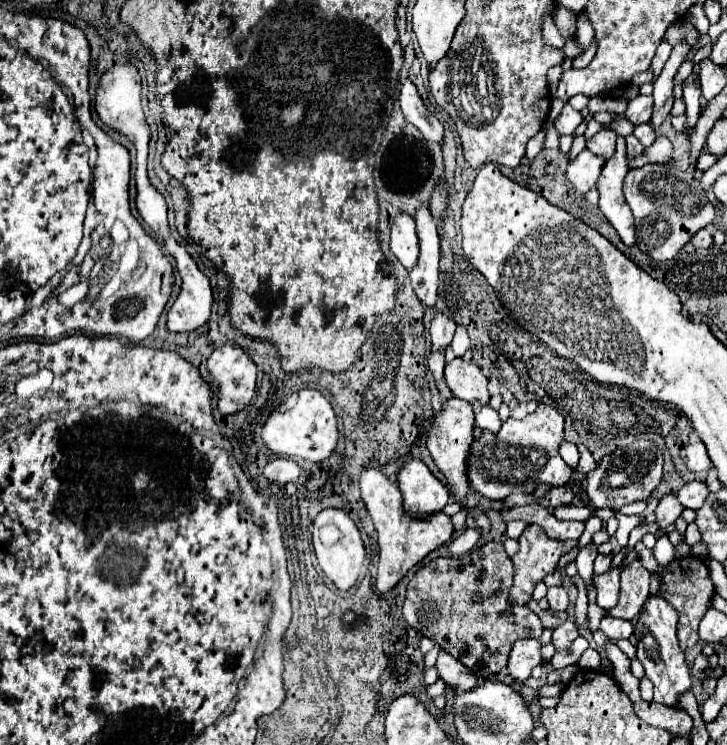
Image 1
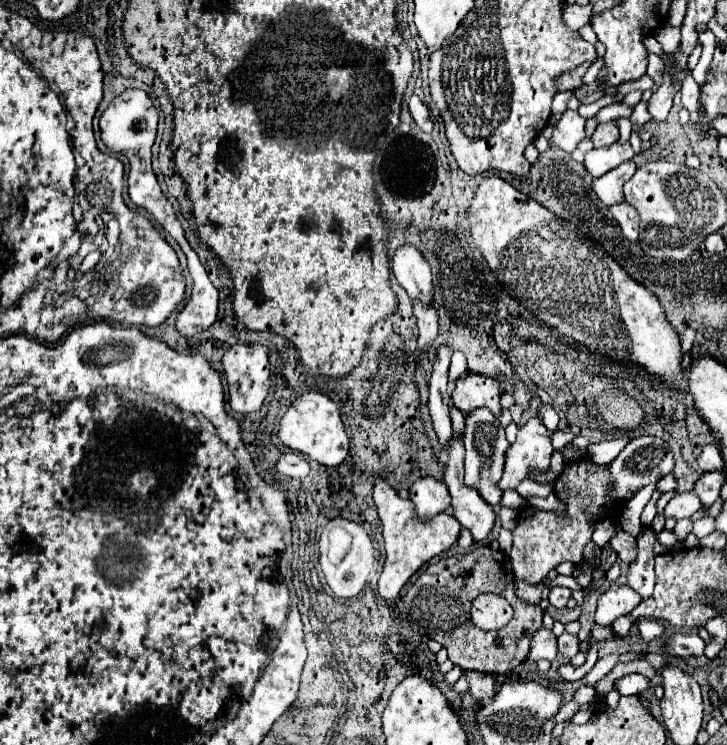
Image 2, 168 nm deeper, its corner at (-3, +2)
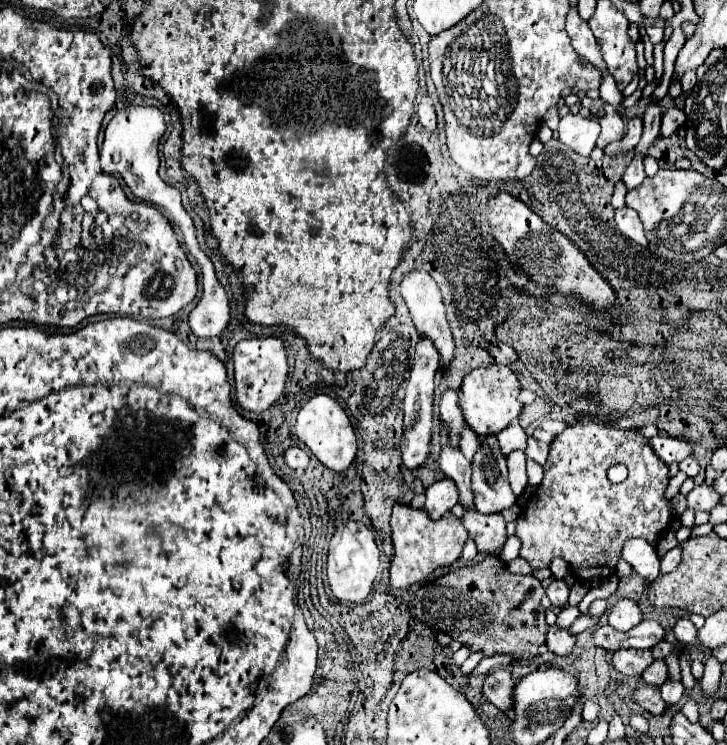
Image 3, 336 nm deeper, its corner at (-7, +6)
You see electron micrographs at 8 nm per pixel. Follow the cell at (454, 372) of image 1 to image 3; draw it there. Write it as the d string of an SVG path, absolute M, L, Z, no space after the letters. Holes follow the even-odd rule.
M486 366L486 368L476 368L472 370L462 386L460 386L460 400L458 406L464 412L464 420L466 424L480 436L484 436L488 430L492 432L500 432L504 430L522 410L522 404L518 402L518 378L514 376L514 372L508 366Z

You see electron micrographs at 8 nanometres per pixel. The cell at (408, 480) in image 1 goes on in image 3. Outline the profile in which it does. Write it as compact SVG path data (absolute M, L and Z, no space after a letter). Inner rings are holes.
M448 478L434 482L432 486L426 488L424 494L426 494L424 510L428 512L428 516L432 520L442 518L446 512L452 510L454 504L458 504L458 488L456 488L454 480L448 480Z

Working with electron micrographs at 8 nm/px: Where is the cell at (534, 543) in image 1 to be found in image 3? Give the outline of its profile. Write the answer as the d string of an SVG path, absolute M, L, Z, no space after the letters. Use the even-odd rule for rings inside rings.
M578 420L576 424L568 426L564 432L560 432L554 442L550 444L550 456L544 464L544 480L540 484L540 488L536 490L536 494L532 496L532 504L529 501L525 503L523 507L524 519L516 520L516 536L520 538L522 542L522 548L520 548L520 556L534 568L534 570L540 570L540 568L546 568L550 566L552 558L554 556L560 556L564 558L570 566L572 566L572 572L578 576L578 578L584 578L584 580L592 580L592 578L608 578L610 572L616 570L616 562L620 558L620 550L622 550L622 544L626 538L634 538L634 536L640 536L640 538L646 538L650 544L652 544L652 536L656 536L656 532L662 534L662 530L670 524L672 520L672 508L670 508L670 502L664 500L664 490L668 486L668 466L666 464L660 464L660 460L656 460L656 456L652 456L652 448L648 448L648 440L638 436L634 430L622 430L622 428L614 428L614 426L604 426L602 422L598 420ZM610 464L626 464L628 466L628 478L620 484L612 484L608 480L608 468Z

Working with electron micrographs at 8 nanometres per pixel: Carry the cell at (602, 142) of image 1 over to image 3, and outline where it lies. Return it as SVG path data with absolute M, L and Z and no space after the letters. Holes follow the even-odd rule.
M608 103L604 104L604 110L606 110L606 114L600 118L602 132L600 132L598 142L596 142L598 148L604 148L606 144L610 144L614 140L620 140L624 136L624 132L626 132L624 120L620 118L620 114L616 114L614 108Z

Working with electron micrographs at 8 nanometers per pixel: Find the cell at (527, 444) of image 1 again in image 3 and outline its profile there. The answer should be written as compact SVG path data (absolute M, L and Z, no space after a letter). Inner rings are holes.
M532 436L528 438L528 446L526 446L526 450L524 450L526 458L532 458L532 460L536 460L538 464L544 464L546 458L548 458L548 452L550 452L550 446L548 446L548 444L544 444L544 442L540 442L540 440L532 438Z

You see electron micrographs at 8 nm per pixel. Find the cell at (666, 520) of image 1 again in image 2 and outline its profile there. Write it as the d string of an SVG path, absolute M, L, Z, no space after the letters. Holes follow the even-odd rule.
M684 492L684 494L676 494L668 506L666 506L666 516L674 516L674 518L690 518L696 510L700 510L700 498L694 492Z

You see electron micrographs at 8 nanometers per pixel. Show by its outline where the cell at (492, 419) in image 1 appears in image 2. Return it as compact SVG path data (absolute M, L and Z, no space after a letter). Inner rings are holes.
M478 408L466 416L466 434L464 434L464 484L480 492L480 496L490 504L498 506L502 500L502 488L498 488L500 476L504 472L504 450L508 450L508 440L500 420L486 408Z

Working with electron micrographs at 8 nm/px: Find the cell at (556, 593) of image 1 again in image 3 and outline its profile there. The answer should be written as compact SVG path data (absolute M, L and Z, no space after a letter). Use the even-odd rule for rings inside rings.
M554 580L550 584L550 588L546 590L546 596L550 598L552 606L562 608L562 606L568 604L568 592L570 592L570 588L568 588L568 584L564 580Z

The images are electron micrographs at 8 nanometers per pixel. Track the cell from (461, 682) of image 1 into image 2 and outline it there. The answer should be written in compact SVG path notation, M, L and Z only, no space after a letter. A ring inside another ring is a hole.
M464 672L464 676L468 678L468 692L480 700L480 702L486 702L490 700L494 694L496 694L496 682L494 682L494 676L492 674L480 674L480 672Z

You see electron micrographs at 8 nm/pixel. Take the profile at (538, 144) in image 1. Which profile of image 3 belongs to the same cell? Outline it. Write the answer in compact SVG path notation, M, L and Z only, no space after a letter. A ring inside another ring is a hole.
M566 114L558 126L560 142L576 150L580 156L590 156L600 134L600 124L596 118L582 118L580 114Z

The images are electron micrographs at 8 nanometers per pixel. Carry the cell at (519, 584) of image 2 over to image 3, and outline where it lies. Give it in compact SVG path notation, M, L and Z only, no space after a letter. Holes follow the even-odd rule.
M516 558L516 560L508 562L508 570L514 572L514 574L532 574L534 572L524 558Z

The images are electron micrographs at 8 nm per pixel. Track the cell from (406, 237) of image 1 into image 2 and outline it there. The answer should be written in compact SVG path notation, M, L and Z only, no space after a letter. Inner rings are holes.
M404 244L394 252L392 270L396 280L408 292L412 302L418 300L426 306L434 302L430 266L414 246Z

